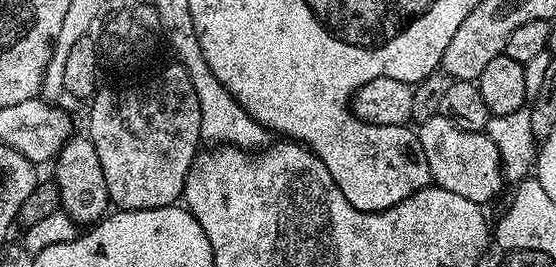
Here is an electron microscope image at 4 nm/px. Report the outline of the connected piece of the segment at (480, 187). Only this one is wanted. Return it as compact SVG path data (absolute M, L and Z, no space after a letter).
M439 115L421 122L416 129L420 139L420 147L424 147L424 159L428 159L430 179L433 184L439 185L444 191L452 191L461 195L464 199L472 199L472 203L485 206L504 186L502 175L502 160L500 151L496 151L496 143L492 143L489 132L464 131L452 123L452 119L445 115Z

